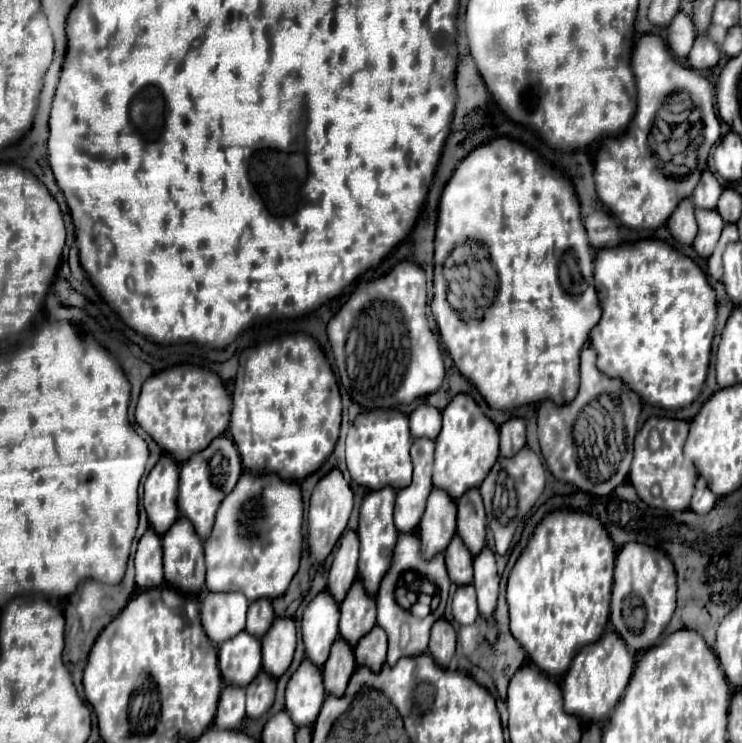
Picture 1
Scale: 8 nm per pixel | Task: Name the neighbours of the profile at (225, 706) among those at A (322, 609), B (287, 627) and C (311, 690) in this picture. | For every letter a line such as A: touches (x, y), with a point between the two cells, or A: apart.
A: apart
B: apart
C: apart

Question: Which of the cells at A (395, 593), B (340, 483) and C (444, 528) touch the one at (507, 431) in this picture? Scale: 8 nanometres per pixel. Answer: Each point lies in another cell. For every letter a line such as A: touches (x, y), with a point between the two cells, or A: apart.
A: apart
B: apart
C: apart

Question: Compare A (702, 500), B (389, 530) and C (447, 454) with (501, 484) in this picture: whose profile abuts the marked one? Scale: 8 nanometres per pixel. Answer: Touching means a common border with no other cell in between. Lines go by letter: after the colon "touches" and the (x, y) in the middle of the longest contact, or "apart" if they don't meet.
A: apart
B: apart
C: touches (488, 470)

